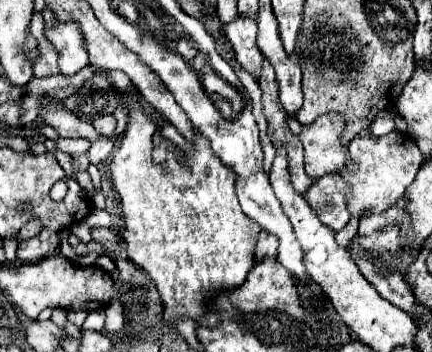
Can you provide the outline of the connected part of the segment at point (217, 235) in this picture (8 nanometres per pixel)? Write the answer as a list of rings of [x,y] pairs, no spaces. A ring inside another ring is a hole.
[[[134,89],[134,91],[124,91],[120,99],[122,99],[122,103],[124,103],[126,109],[128,109],[128,127],[126,127],[126,133],[122,135],[122,139],[120,139],[120,145],[118,145],[116,151],[112,153],[112,161],[110,161],[108,169],[110,169],[110,175],[112,175],[112,183],[114,183],[114,187],[116,187],[118,195],[120,195],[122,213],[124,213],[124,221],[126,221],[126,223],[124,223],[124,241],[126,241],[128,259],[132,259],[136,265],[140,265],[142,269],[146,269],[146,273],[150,275],[150,279],[156,283],[156,287],[158,287],[158,291],[160,291],[160,297],[162,297],[162,301],[164,301],[164,319],[166,319],[168,323],[176,323],[176,319],[178,319],[180,315],[188,315],[188,317],[192,317],[196,323],[204,323],[204,325],[208,325],[208,327],[214,327],[214,325],[218,323],[218,319],[216,319],[216,315],[210,315],[208,309],[206,309],[208,293],[216,293],[216,291],[222,291],[222,289],[232,289],[232,287],[238,287],[238,283],[244,283],[248,271],[250,271],[250,269],[254,267],[254,263],[256,263],[256,259],[254,259],[254,245],[256,245],[256,235],[260,233],[260,225],[258,225],[256,221],[248,219],[248,215],[244,215],[244,211],[242,211],[242,207],[240,207],[240,203],[238,203],[238,197],[236,197],[236,175],[234,175],[234,171],[232,171],[228,165],[224,165],[224,163],[214,155],[214,151],[210,149],[210,141],[204,139],[204,135],[198,135],[198,131],[196,131],[196,139],[192,141],[192,149],[190,149],[190,151],[182,151],[182,159],[176,159],[176,153],[170,151],[170,153],[166,155],[166,161],[164,161],[164,163],[154,163],[154,161],[152,161],[152,149],[154,149],[152,139],[154,139],[156,133],[162,131],[164,119],[154,121],[154,119],[150,119],[150,117],[144,113],[142,105],[138,103],[138,91],[136,91],[136,89]]]

